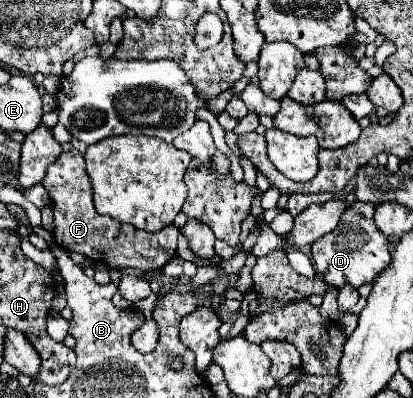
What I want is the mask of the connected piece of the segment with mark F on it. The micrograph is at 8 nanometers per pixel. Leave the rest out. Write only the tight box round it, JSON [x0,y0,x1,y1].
[43,148,179,270]

